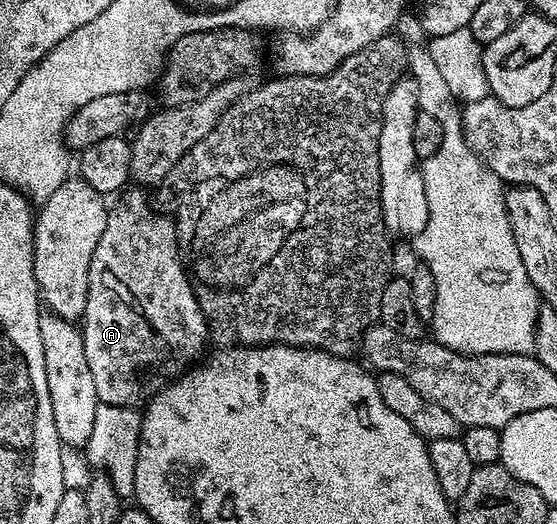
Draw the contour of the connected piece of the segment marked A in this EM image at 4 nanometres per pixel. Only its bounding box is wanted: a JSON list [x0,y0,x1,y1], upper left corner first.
[81,190,209,409]

